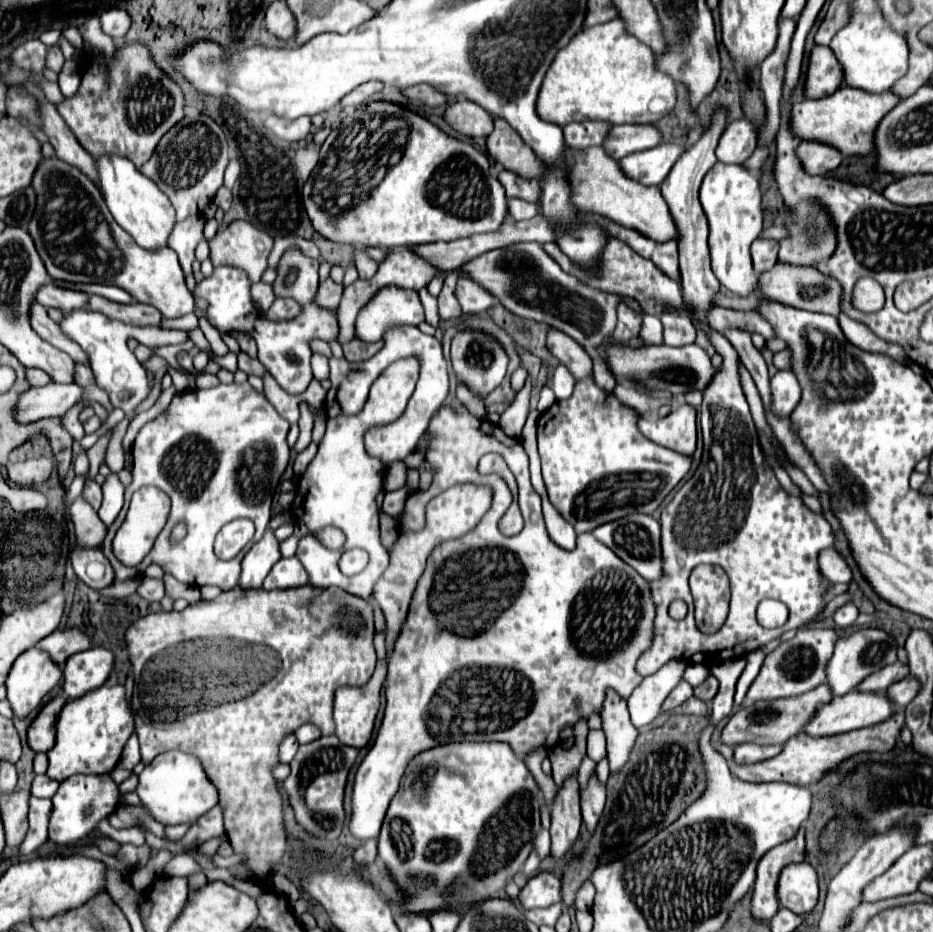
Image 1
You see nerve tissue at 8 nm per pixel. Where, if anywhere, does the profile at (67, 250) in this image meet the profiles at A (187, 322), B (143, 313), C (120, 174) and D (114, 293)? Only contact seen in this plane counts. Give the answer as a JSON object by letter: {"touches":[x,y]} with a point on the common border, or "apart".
{"A":{"touches":[177,317]},"B":{"touches":[151,305]},"C":{"touches":[122,227]},"D":{"touches":[108,284]}}

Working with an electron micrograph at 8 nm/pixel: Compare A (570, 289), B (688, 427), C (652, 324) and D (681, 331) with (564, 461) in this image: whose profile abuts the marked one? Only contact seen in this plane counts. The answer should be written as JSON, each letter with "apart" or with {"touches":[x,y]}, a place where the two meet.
{"A":{"touches":[599,384]},"B":{"touches":[658,443]},"C":"apart","D":"apart"}

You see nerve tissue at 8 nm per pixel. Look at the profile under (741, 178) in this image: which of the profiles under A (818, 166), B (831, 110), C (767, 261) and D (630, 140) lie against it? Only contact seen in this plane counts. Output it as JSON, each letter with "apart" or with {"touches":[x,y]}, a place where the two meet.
{"A":"apart","B":"apart","C":{"touches":[751,256]},"D":"apart"}

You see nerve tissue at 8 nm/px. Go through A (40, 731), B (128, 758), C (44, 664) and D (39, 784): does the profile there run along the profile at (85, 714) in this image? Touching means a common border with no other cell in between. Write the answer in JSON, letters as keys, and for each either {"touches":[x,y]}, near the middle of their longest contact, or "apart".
{"A":{"touches":[55,728]},"B":{"touches":[122,749]},"C":"apart","D":{"touches":[52,778]}}

